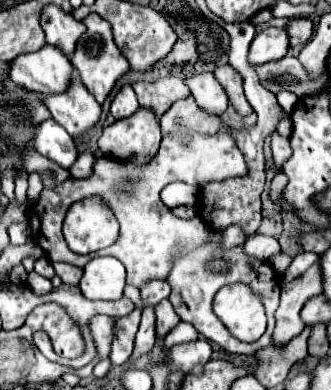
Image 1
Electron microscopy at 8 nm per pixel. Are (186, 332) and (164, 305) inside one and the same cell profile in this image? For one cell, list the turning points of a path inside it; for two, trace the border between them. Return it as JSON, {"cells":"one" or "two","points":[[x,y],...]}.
{"cells":"two","points":[[164,338],[167,336],[167,333],[169,333],[171,329],[174,329],[179,324],[179,321],[182,320]]}

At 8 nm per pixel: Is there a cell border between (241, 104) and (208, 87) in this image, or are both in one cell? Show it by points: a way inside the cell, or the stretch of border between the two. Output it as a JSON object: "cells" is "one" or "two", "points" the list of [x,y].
{"cells":"two","points":[[213,72],[215,79],[219,82],[219,85],[221,85],[221,87],[223,87],[223,89],[225,90],[230,106]]}

